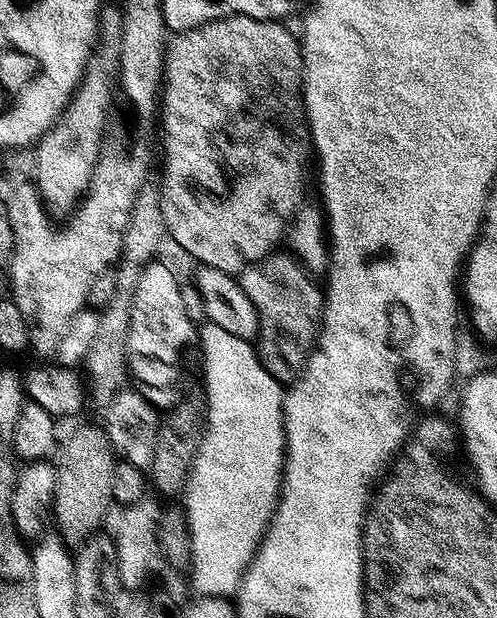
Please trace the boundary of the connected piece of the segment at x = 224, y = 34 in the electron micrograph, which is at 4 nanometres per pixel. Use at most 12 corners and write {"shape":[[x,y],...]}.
{"shape":[[275,20],[178,32],[159,93],[165,230],[236,277],[311,164]]}

